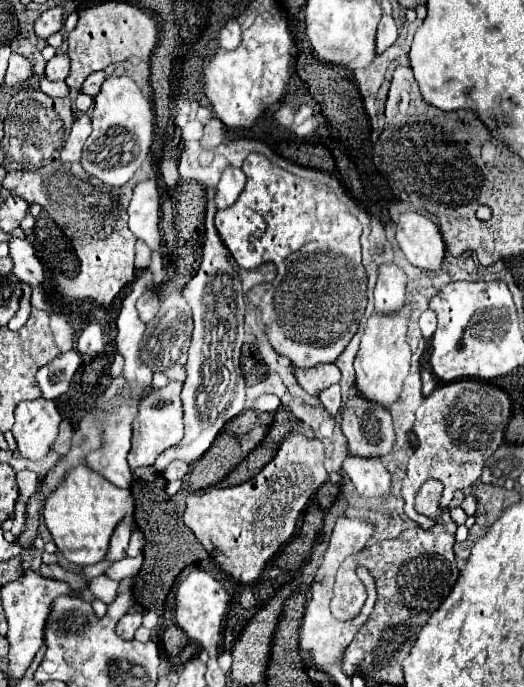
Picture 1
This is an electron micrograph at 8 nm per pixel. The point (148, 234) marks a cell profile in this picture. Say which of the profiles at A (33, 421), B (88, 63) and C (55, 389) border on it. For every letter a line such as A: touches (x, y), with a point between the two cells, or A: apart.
A: apart
B: apart
C: apart

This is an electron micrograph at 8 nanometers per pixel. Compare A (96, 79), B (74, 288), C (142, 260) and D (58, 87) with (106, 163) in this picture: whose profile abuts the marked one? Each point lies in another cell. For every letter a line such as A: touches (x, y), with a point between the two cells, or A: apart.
A: touches (100, 87)
B: touches (99, 180)
C: apart
D: apart

